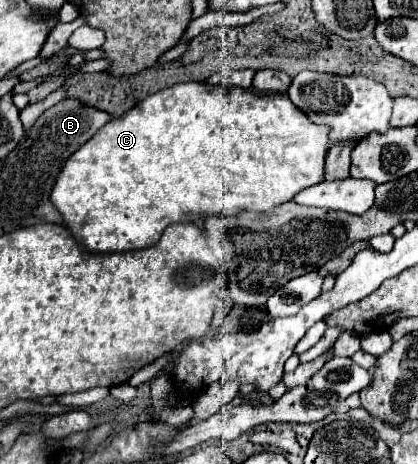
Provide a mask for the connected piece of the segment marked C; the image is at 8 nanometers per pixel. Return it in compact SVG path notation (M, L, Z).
M177 83L169 89L149 95L125 115L111 119L103 125L83 147L79 147L61 167L55 185L51 189L51 203L63 215L63 225L73 233L75 241L89 253L115 253L129 249L143 249L155 245L163 235L165 227L171 223L195 221L199 217L209 215L239 215L241 211L269 211L279 203L291 201L299 191L317 185L323 181L323 159L329 147L327 127L315 125L299 111L285 93L263 93L253 89L237 89L223 85L207 85L207 83Z

